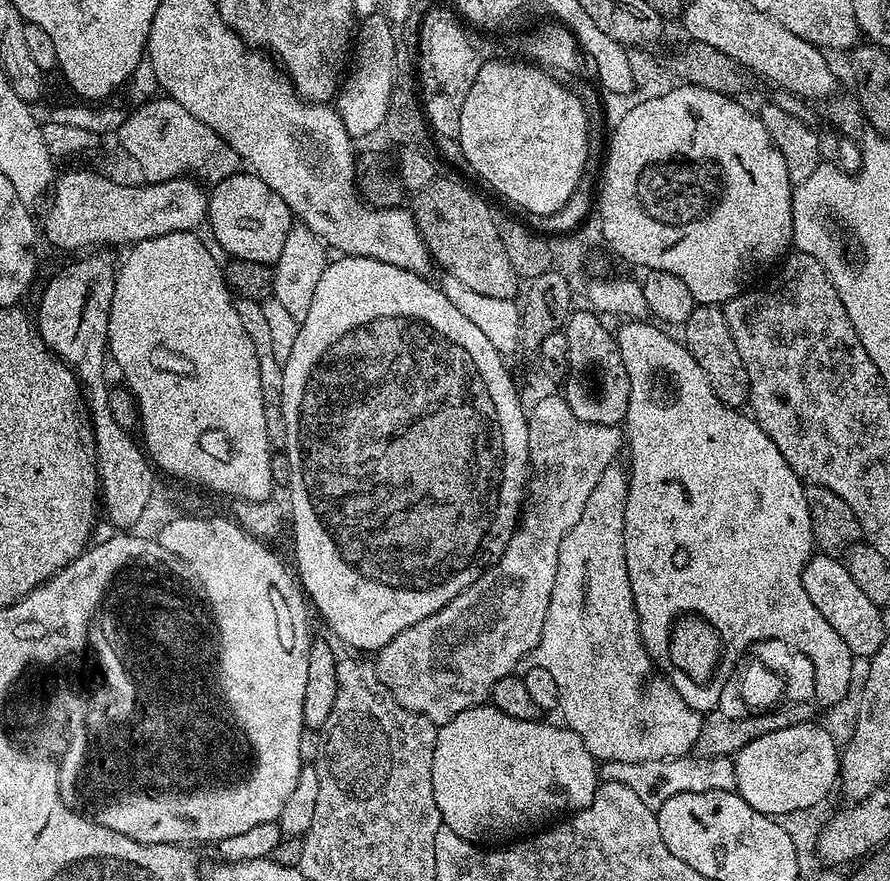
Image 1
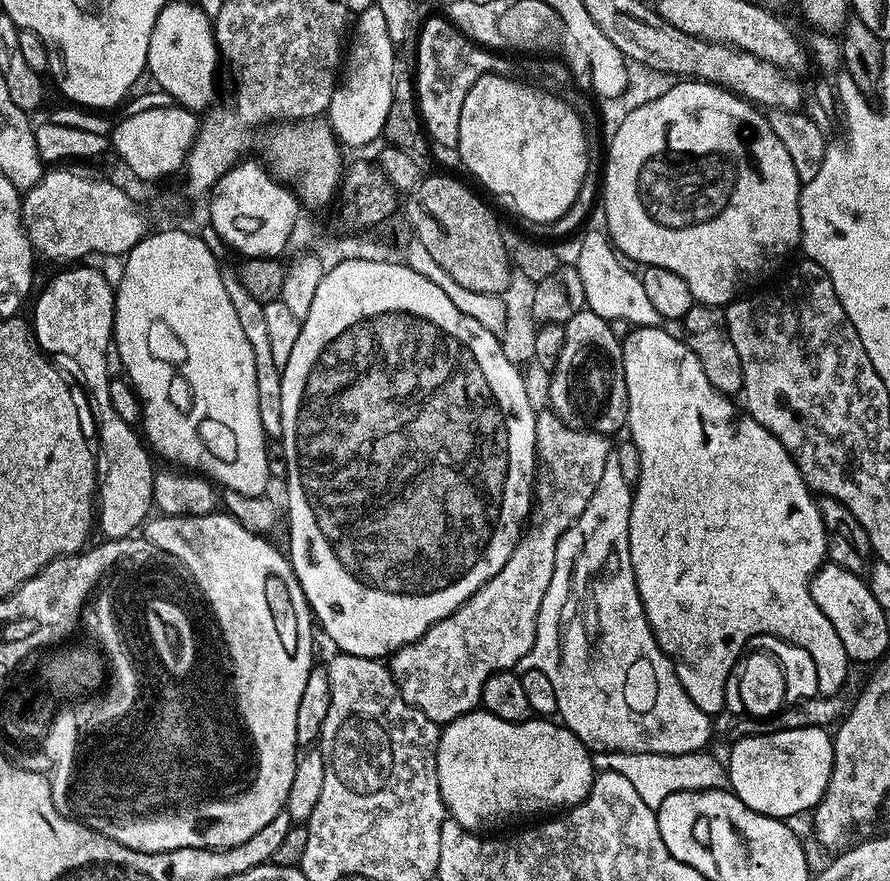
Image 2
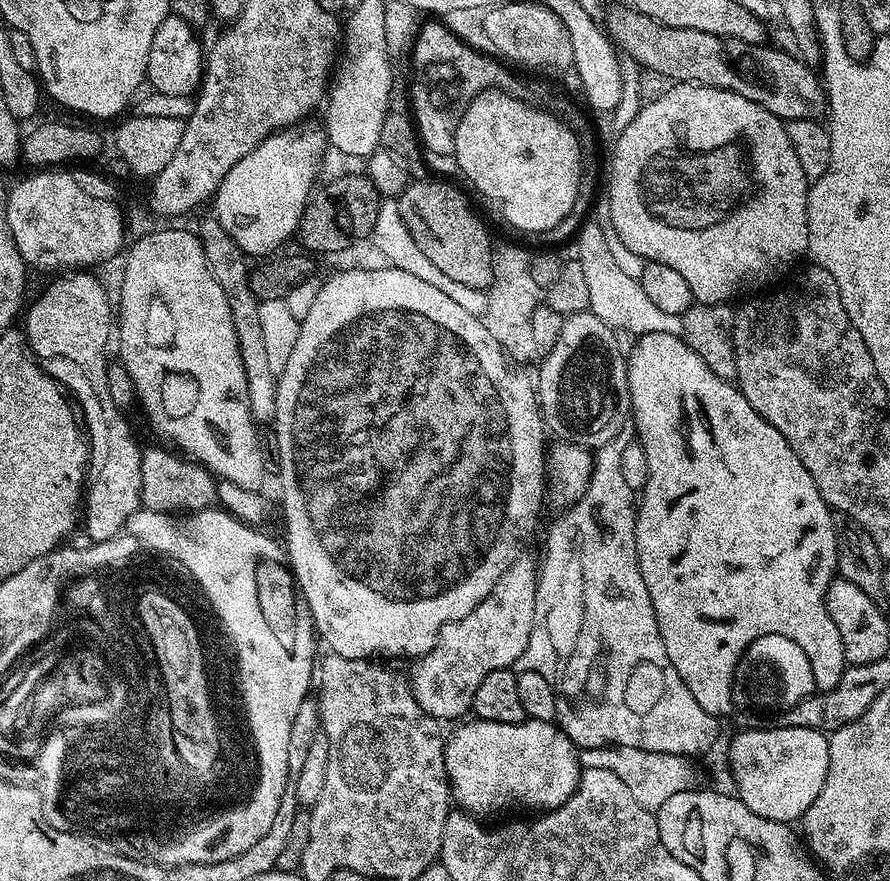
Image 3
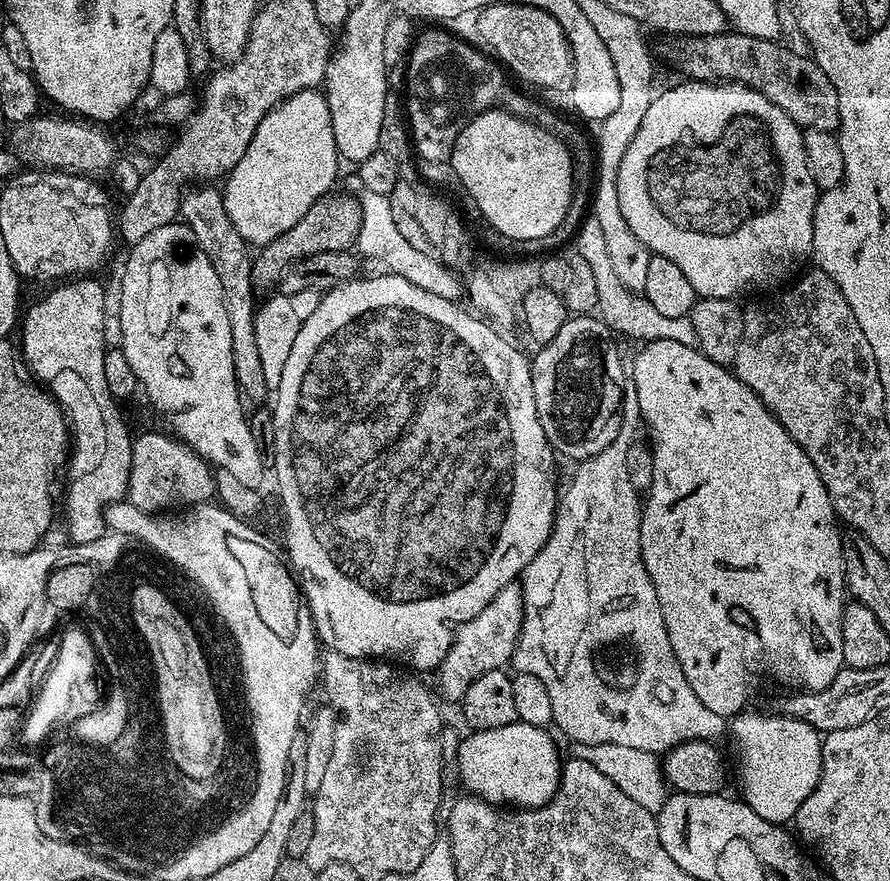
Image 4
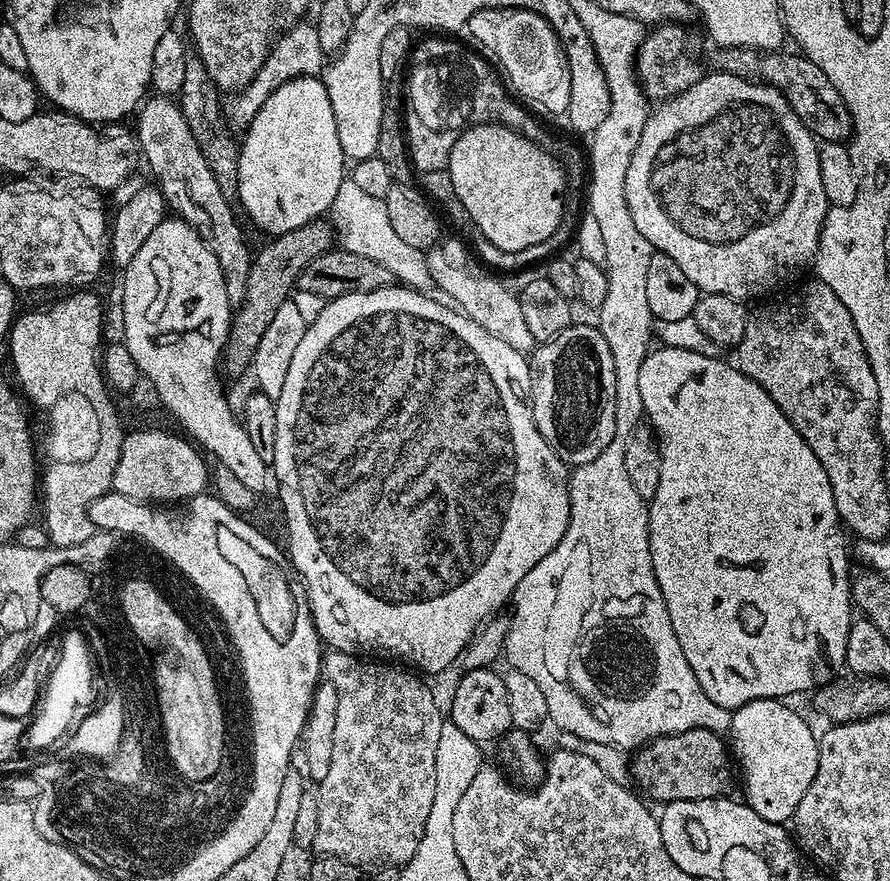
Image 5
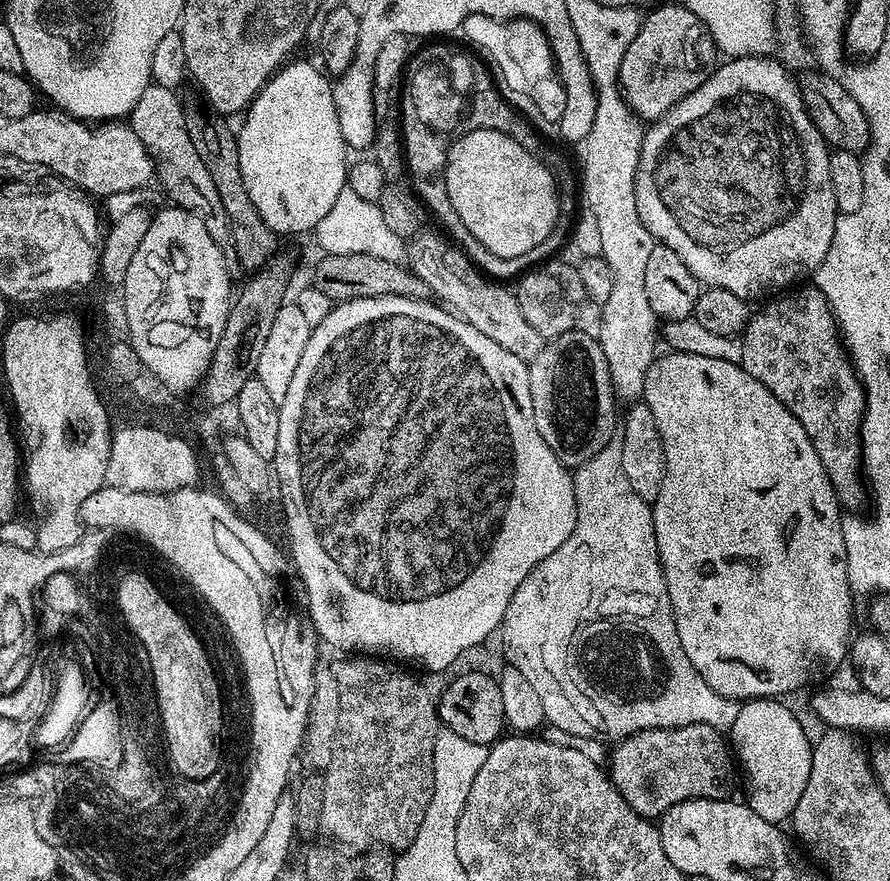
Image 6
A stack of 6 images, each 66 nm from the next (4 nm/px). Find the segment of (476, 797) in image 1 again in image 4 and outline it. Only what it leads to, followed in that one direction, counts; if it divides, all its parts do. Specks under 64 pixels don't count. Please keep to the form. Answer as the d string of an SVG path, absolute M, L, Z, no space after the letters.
M519 722L510 726L498 726L494 730L472 730L468 737L459 741L454 753L456 768L460 771L460 780L465 784L471 795L479 796L488 804L497 806L515 806L516 808L541 808L554 798L560 789L560 769L562 755L552 741L551 731L548 728L539 728Z

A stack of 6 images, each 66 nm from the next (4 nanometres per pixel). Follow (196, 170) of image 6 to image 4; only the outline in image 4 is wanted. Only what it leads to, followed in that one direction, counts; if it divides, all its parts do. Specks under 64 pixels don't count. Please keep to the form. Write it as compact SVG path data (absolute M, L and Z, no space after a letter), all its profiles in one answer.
M216 186L189 187L180 198L179 219L192 231L196 244L210 258L214 274L218 274L218 283L222 286L222 298L226 302L226 318L230 318L230 350L234 354L234 378L243 399L260 406L269 399L270 390L266 378L262 375L262 362L258 354L258 341L254 339L254 322L258 300L252 286L252 257L250 246L234 230L234 224L226 214L224 194Z

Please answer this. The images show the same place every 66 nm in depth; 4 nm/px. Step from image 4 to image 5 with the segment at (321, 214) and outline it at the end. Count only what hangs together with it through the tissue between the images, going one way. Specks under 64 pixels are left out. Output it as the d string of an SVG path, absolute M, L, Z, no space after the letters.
M321 218L306 222L306 226L298 226L298 230L286 230L286 234L273 236L267 242L269 244L252 257L244 301L235 305L232 314L228 341L224 343L224 352L220 355L220 368L225 377L240 376L243 372L245 375L251 369L254 350L258 350L258 341L263 331L266 326L270 326L278 306L282 306L282 302L291 297L302 270L311 260L333 247L334 229L327 219Z

